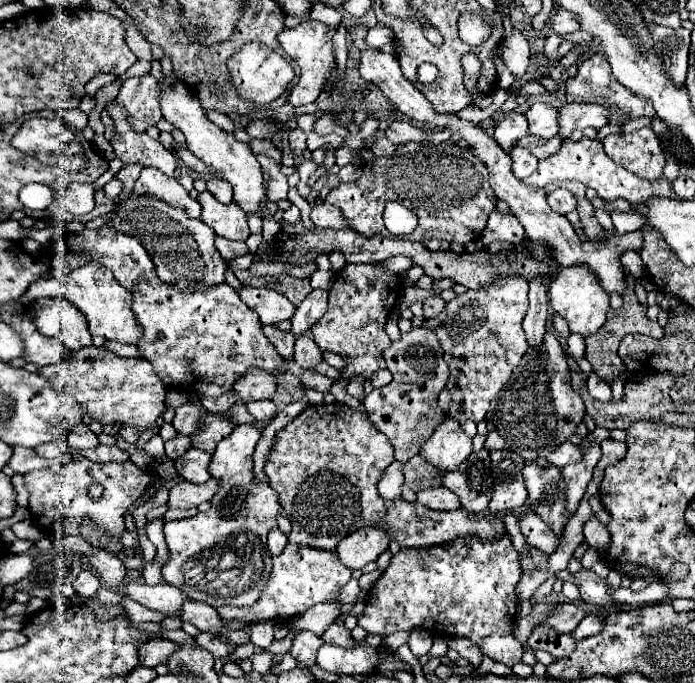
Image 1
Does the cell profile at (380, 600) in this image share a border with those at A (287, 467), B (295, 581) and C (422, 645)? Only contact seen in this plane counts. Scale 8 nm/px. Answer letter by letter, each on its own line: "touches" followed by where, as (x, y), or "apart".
A: touches (454, 539)
B: apart
C: touches (424, 628)

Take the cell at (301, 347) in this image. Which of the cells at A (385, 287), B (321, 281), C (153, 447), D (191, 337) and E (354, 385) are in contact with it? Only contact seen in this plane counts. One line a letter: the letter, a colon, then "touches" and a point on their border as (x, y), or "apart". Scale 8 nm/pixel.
A: touches (314, 342)
B: apart
C: apart
D: touches (302, 366)
E: apart

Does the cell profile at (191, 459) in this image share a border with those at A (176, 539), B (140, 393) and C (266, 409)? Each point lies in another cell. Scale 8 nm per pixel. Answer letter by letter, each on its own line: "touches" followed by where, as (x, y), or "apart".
A: touches (208, 466)
B: apart
C: apart

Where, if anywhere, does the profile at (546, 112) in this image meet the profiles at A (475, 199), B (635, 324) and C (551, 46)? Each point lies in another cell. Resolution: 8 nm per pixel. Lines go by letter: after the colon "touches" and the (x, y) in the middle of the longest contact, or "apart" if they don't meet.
A: apart
B: apart
C: apart

